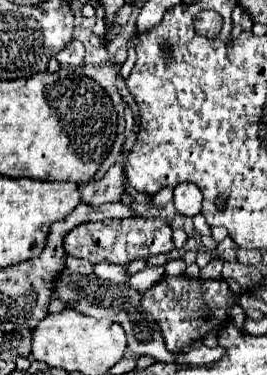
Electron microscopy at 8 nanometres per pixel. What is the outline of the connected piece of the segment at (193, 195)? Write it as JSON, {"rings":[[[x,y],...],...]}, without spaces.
{"rings":[[[183,182],[183,184],[175,186],[173,202],[175,202],[177,212],[183,214],[183,216],[193,218],[197,212],[201,212],[201,198],[203,198],[201,190],[195,184]]]}

